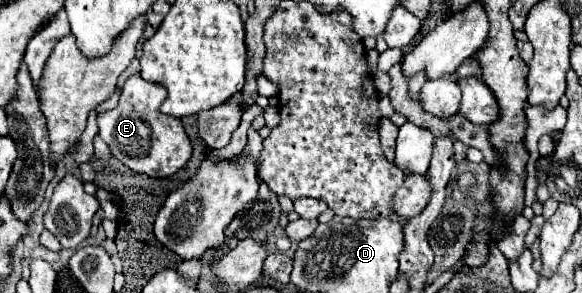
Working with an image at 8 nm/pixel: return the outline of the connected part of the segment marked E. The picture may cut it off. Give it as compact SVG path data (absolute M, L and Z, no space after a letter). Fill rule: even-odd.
M133 74L123 84L123 92L117 108L101 112L97 116L99 136L111 148L111 154L129 166L133 172L147 174L153 178L165 178L175 174L191 158L191 142L185 134L181 120L175 116L165 116L159 108L165 100L165 88L161 84L149 84L141 74ZM149 126L149 140L147 140Z

